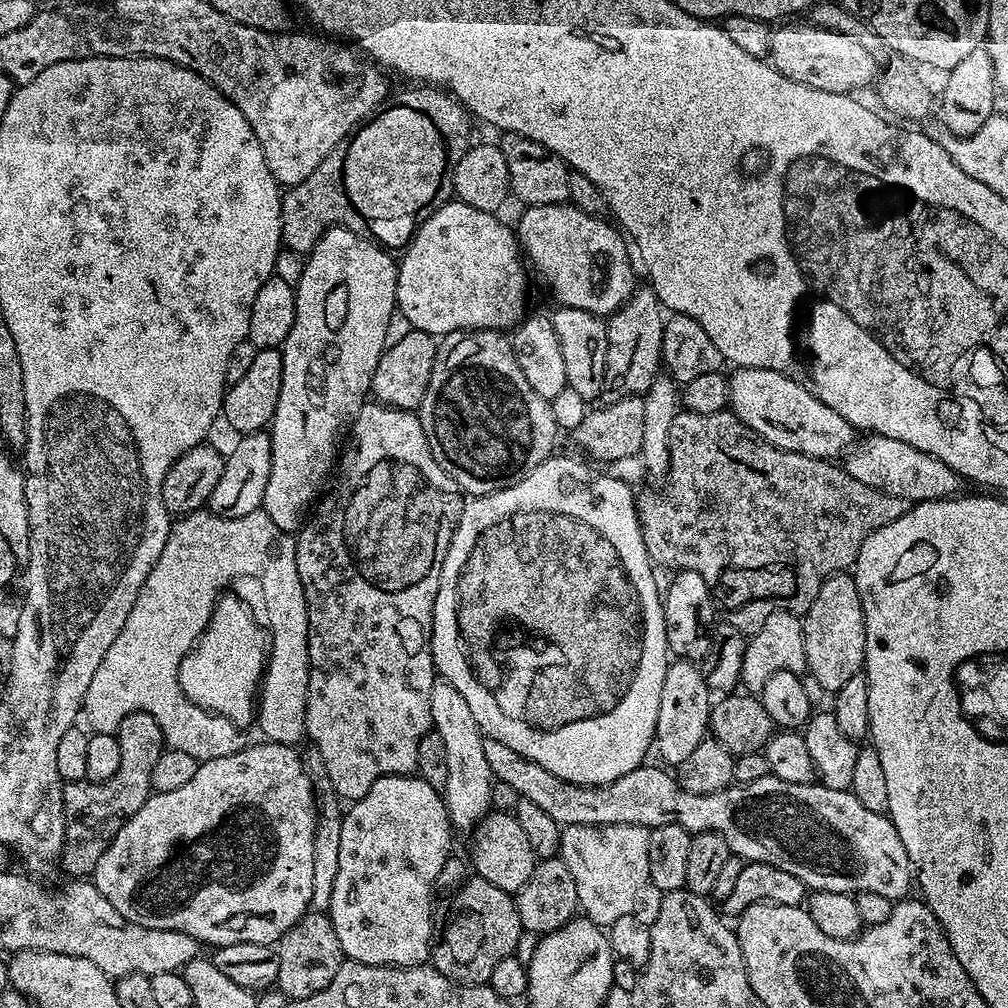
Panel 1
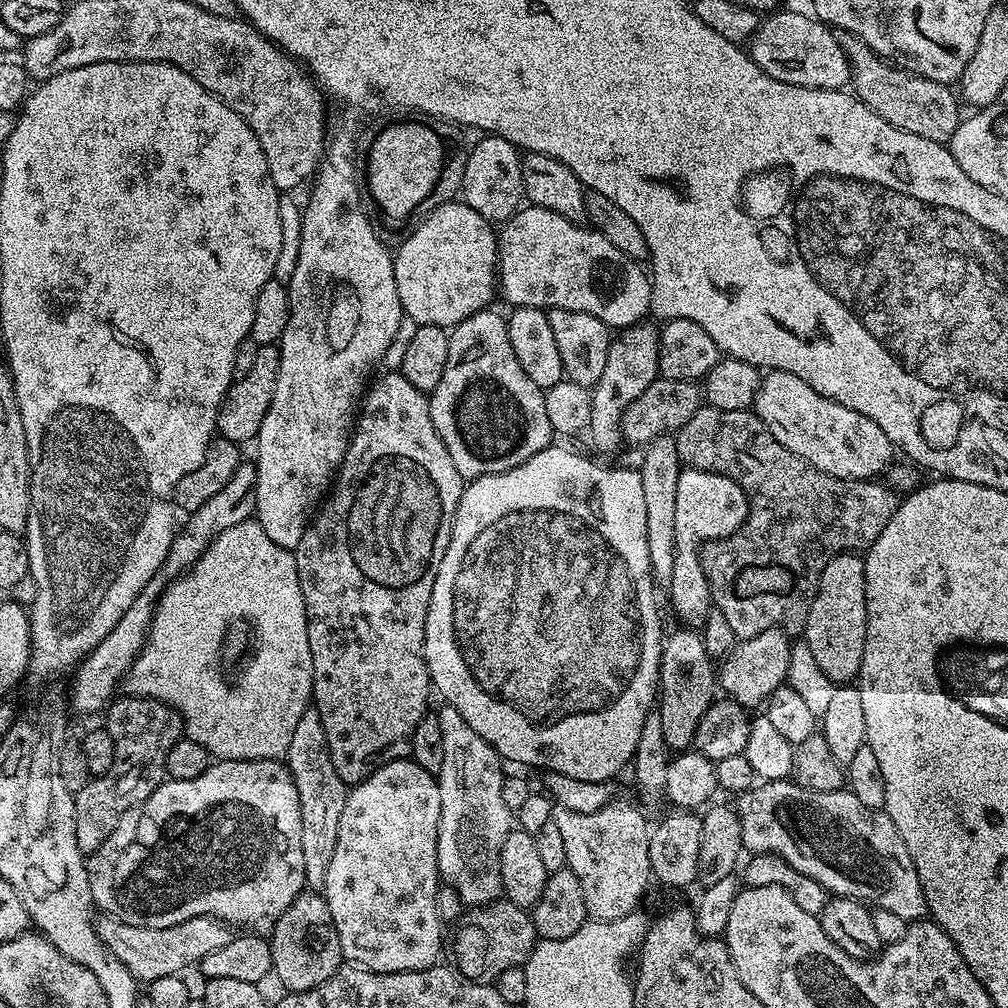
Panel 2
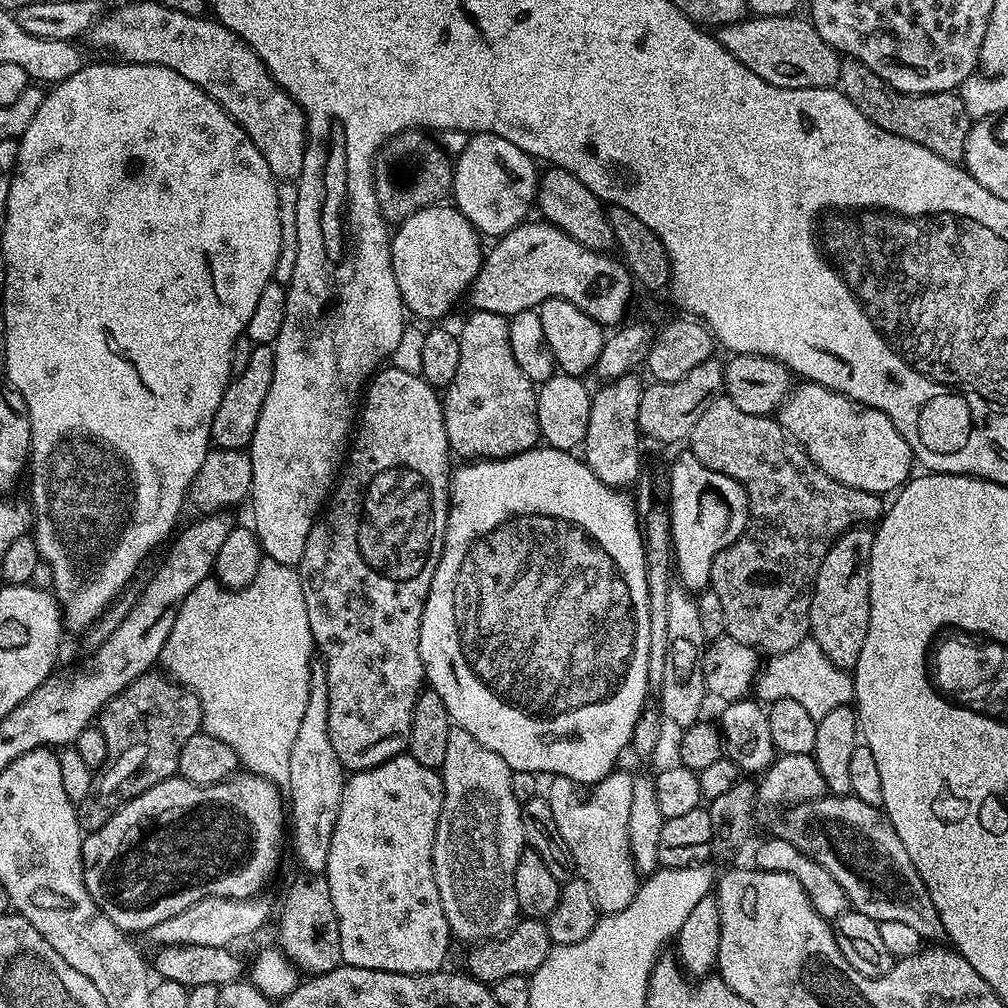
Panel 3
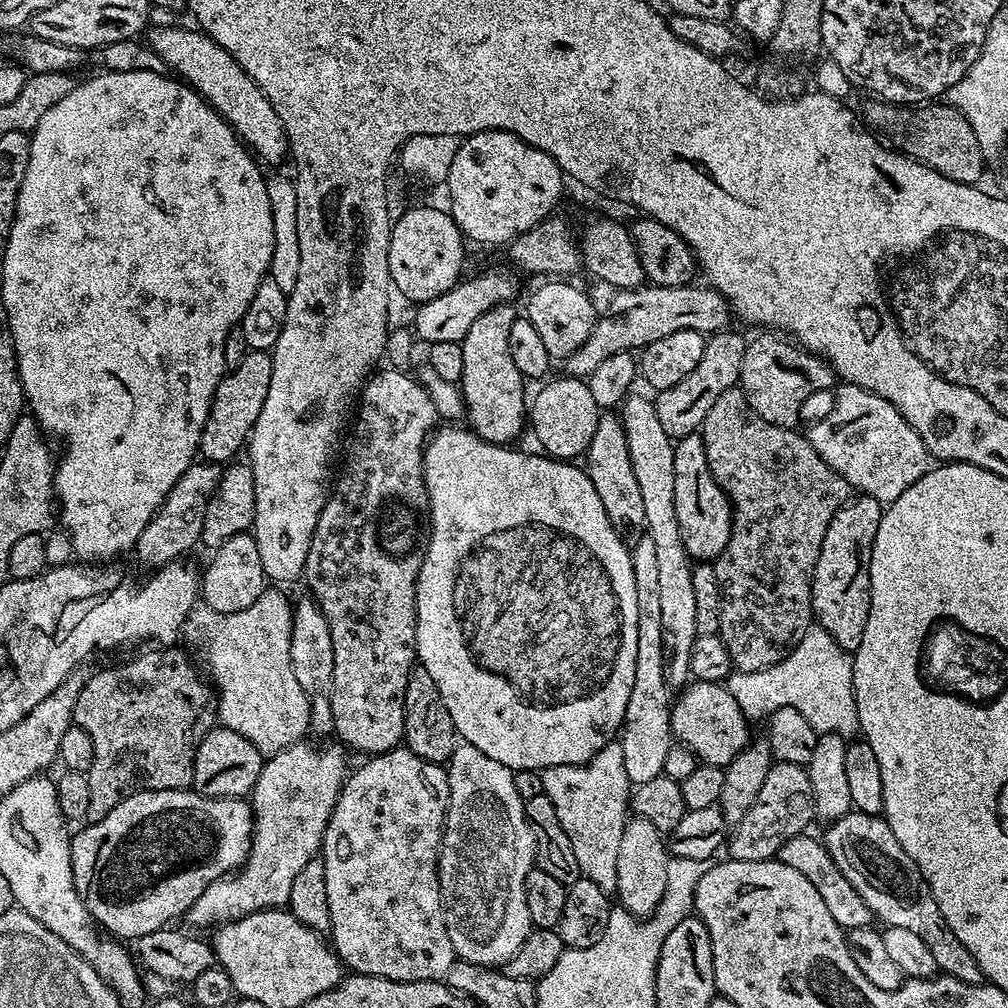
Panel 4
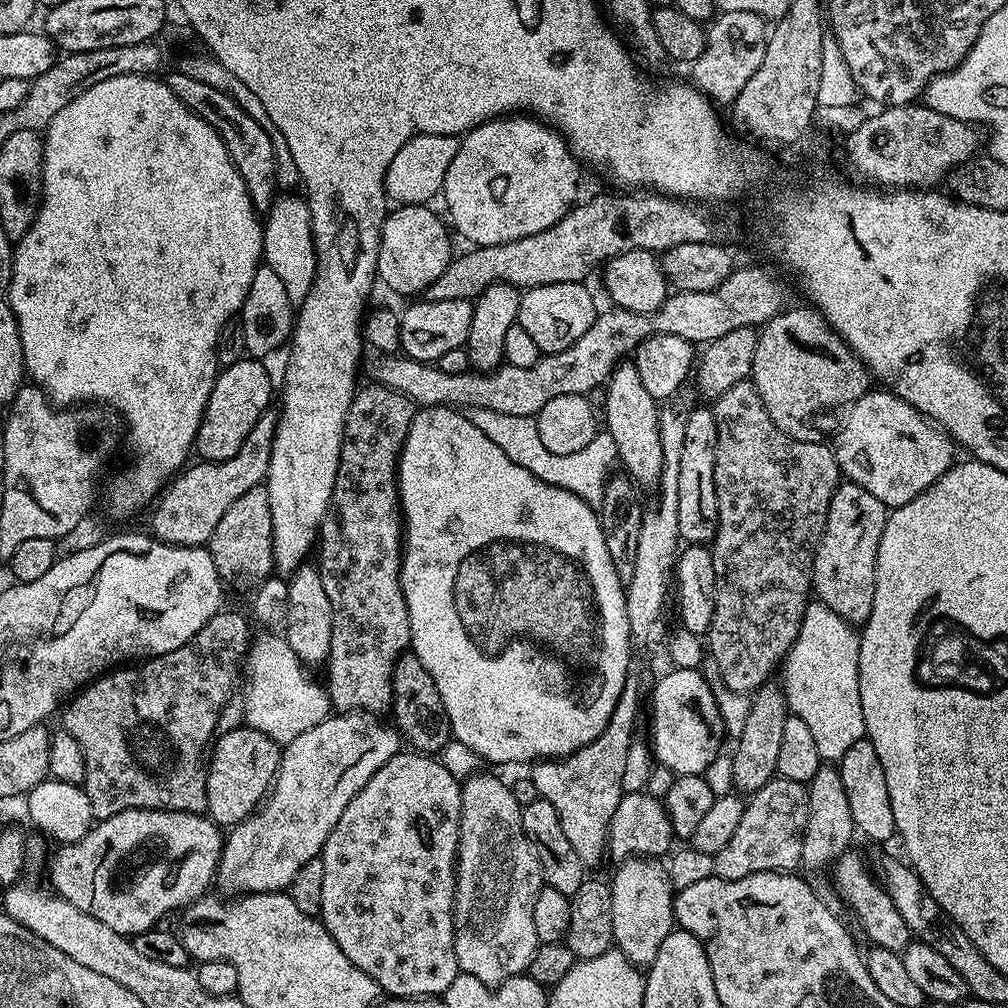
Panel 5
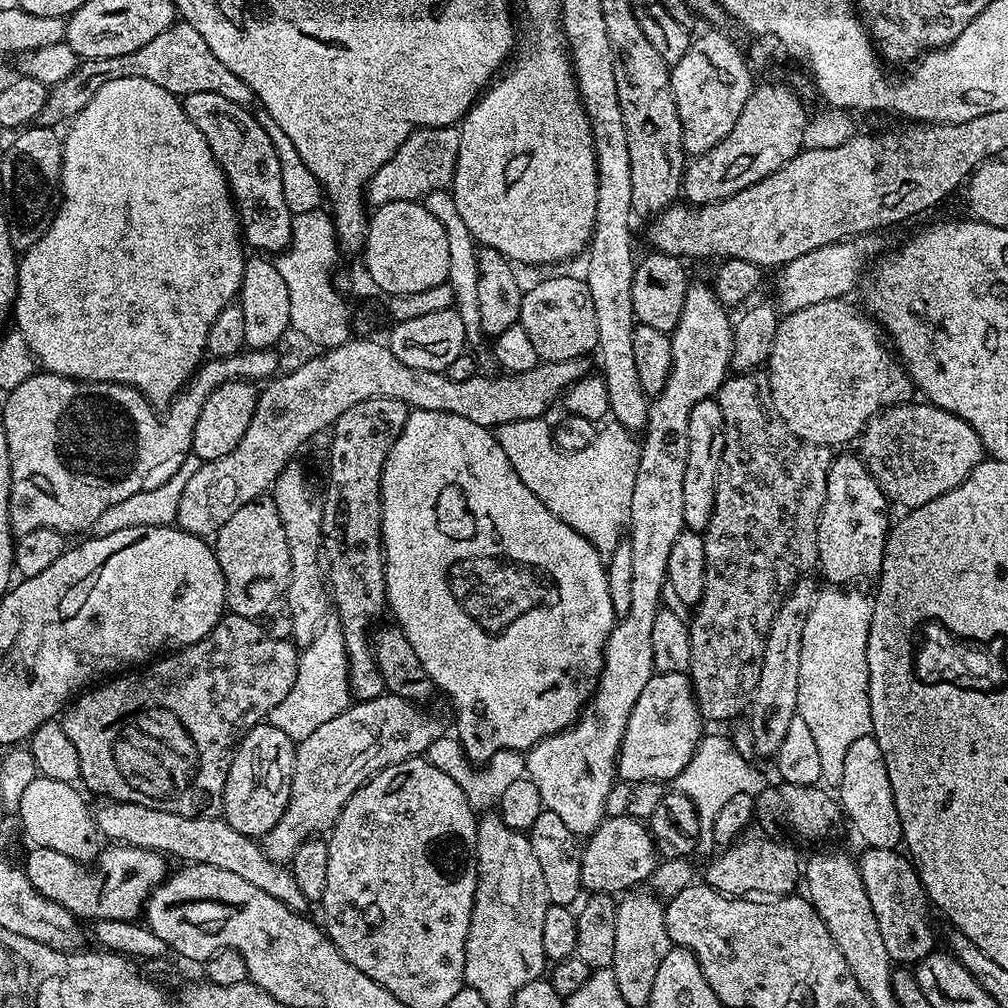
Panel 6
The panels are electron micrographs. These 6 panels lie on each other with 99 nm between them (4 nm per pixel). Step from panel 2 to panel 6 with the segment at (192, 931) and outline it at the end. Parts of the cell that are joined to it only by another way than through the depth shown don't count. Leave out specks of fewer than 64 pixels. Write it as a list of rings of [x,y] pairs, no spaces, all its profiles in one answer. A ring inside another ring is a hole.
[[[385,694],[373,700],[361,700],[349,704],[347,710],[338,714],[338,718],[330,718],[330,722],[318,726],[310,738],[296,744],[296,761],[292,775],[292,789],[286,810],[276,825],[262,838],[265,854],[272,860],[291,861],[292,855],[302,846],[304,840],[310,840],[327,833],[340,817],[340,811],[349,798],[373,776],[377,776],[383,768],[408,760],[411,756],[424,756],[434,741],[445,735],[446,728],[432,712],[423,712],[421,705],[413,704],[391,694]]]

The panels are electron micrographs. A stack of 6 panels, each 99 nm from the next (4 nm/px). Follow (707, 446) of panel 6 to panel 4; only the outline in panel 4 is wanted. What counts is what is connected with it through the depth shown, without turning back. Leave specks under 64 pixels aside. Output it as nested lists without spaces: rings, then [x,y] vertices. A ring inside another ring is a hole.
[[[694,431],[688,436],[677,439],[675,446],[674,510],[678,510],[678,530],[682,534],[682,542],[686,546],[688,555],[693,561],[712,562],[722,554],[722,550],[726,550],[726,542],[730,542],[730,534],[734,527],[734,508],[719,482],[710,474],[703,435],[699,431]]]

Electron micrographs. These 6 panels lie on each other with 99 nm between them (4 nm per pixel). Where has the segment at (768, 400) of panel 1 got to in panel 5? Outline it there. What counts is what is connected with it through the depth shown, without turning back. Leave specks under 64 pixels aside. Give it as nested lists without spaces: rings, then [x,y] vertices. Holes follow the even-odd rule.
[[[869,390],[863,396],[853,400],[847,409],[848,417],[840,424],[836,432],[834,451],[841,473],[851,483],[862,486],[878,498],[890,510],[901,508],[906,502],[918,498],[922,490],[926,490],[954,463],[952,448],[954,441],[943,428],[932,423],[914,406],[910,406],[902,398],[887,390]]]

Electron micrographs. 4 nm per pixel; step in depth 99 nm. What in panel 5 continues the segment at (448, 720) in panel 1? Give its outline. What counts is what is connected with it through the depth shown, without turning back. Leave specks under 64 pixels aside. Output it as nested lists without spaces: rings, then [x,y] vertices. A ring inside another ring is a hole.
[[[473,774],[463,781],[460,789],[460,841],[456,851],[456,889],[452,903],[454,918],[454,954],[460,971],[474,974],[478,982],[495,986],[506,978],[527,973],[540,944],[534,934],[534,898],[544,884],[540,859],[534,846],[522,830],[521,804],[514,798],[511,787],[496,776]]]

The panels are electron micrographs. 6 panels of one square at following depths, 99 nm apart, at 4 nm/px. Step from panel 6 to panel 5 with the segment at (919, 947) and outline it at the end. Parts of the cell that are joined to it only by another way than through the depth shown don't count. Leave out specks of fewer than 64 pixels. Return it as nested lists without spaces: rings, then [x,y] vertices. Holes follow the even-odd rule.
[[[849,850],[836,859],[831,865],[832,880],[836,883],[836,892],[848,903],[850,911],[856,915],[864,936],[869,945],[886,950],[894,950],[903,953],[904,947],[910,943],[910,933],[906,922],[902,922],[902,914],[898,914],[898,906],[886,894],[886,890],[880,885],[879,880],[870,871],[869,865],[855,850]]]

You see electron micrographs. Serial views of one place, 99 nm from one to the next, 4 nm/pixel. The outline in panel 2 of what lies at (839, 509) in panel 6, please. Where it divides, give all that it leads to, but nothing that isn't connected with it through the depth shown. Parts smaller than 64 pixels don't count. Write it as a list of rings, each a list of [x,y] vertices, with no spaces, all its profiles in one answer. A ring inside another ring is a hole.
[[[843,552],[835,556],[822,570],[820,581],[816,583],[815,592],[811,593],[812,605],[807,608],[802,620],[804,628],[803,643],[810,646],[814,662],[822,669],[822,674],[832,680],[833,685],[848,686],[860,675],[862,654],[866,650],[866,574],[864,573],[864,556],[854,552]]]

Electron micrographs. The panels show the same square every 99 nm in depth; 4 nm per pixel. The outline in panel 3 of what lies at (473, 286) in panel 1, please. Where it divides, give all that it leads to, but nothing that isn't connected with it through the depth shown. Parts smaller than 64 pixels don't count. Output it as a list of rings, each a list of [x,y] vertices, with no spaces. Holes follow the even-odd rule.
[[[451,203],[432,204],[412,212],[390,240],[392,269],[405,309],[428,322],[440,322],[472,287],[482,266],[481,237]]]

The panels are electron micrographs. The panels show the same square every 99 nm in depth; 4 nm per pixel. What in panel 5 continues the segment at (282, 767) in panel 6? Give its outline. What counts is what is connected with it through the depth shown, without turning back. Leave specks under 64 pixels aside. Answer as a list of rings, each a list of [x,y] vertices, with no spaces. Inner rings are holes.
[[[241,726],[220,732],[211,745],[210,759],[207,761],[207,815],[221,826],[241,824],[251,816],[267,797],[272,781],[276,779],[281,755],[281,745],[262,734],[262,730]]]

